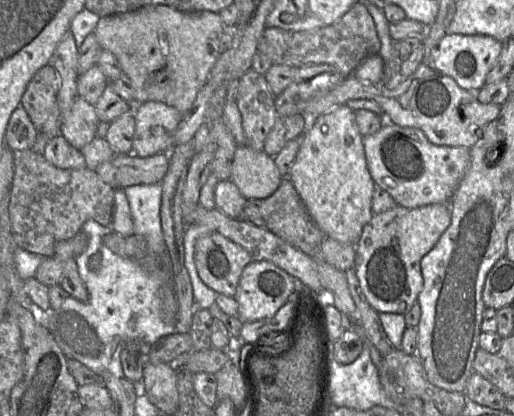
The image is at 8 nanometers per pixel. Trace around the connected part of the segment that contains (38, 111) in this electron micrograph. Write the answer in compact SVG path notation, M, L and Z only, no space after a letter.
M49 63L34 74L21 98L20 105L35 128L47 136L60 133L61 112L56 100L60 87L61 76Z

